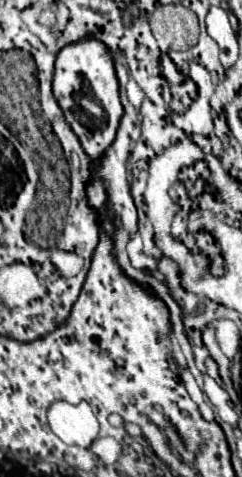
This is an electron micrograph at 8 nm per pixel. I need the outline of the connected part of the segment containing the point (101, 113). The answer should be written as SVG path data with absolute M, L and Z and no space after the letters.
M86 38L82 42L64 46L56 58L52 88L60 108L64 110L66 122L72 126L74 134L78 136L86 156L94 164L98 164L102 154L112 146L116 138L118 122L124 114L124 108L120 104L112 54L102 42L94 38Z

